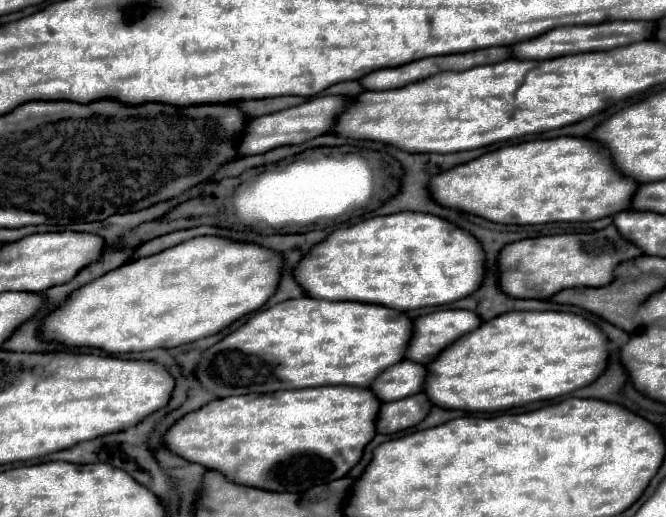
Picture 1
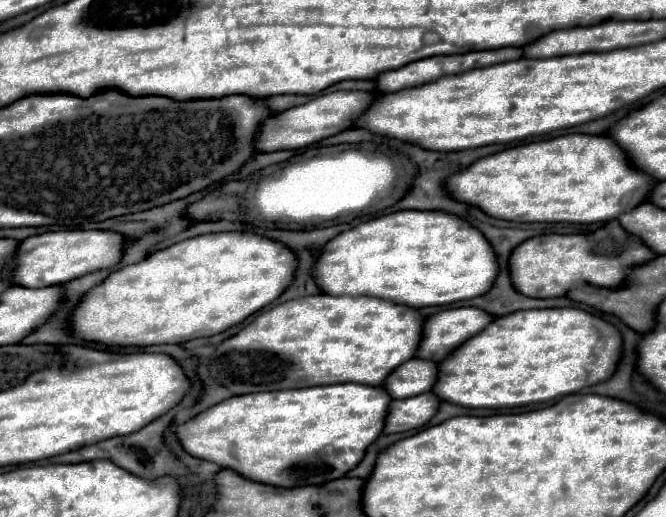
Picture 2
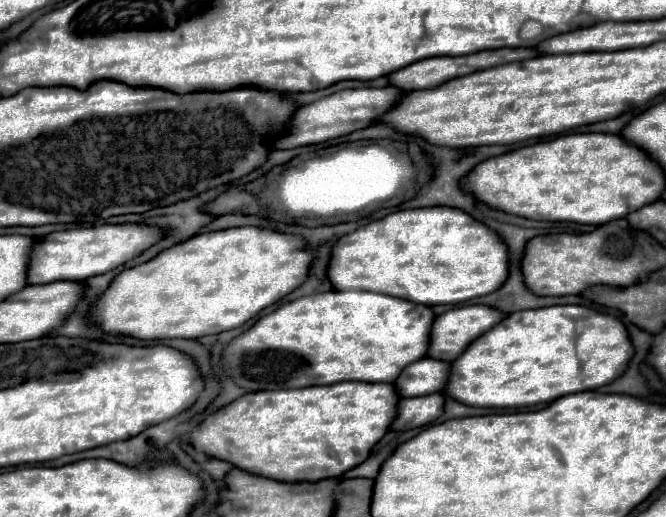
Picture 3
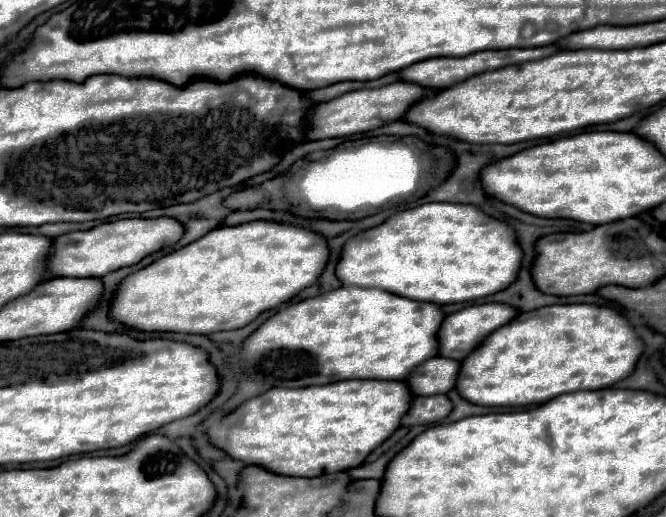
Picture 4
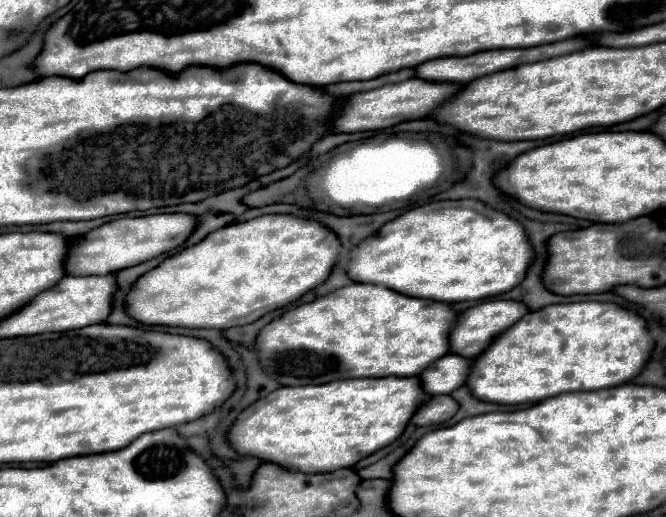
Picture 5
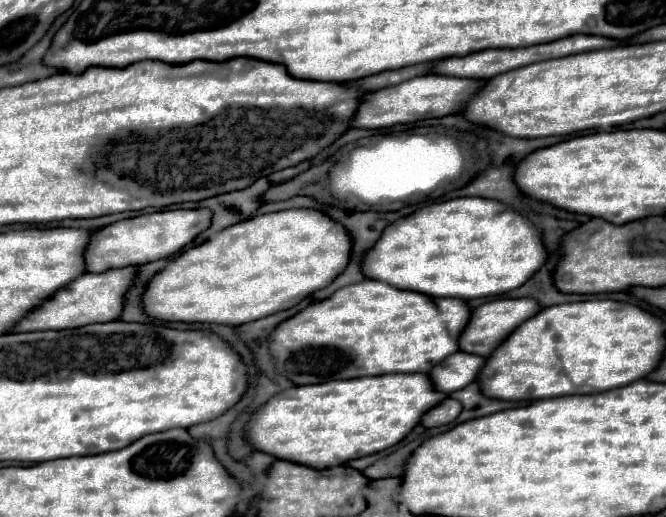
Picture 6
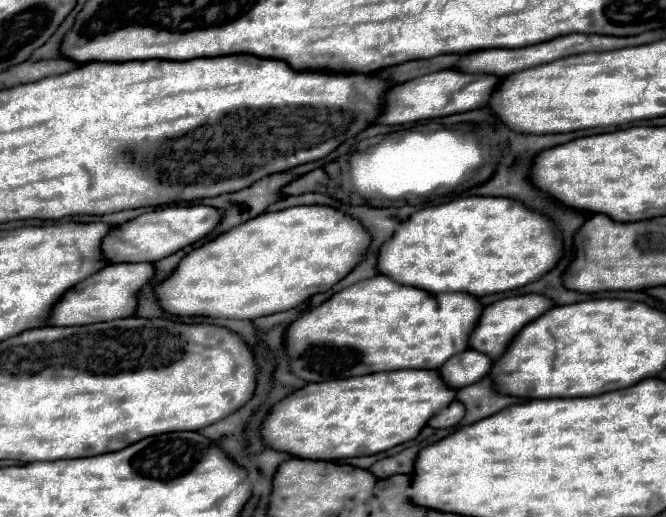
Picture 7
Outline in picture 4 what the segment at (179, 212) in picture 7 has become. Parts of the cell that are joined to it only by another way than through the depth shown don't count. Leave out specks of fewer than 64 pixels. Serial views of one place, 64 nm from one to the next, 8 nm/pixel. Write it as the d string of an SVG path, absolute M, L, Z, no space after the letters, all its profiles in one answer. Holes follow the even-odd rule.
M132 218L132 220L114 220L104 222L86 232L68 232L54 238L54 256L48 274L52 278L70 276L70 278L102 278L108 272L134 266L142 258L162 250L164 246L176 244L184 236L184 226L176 218Z

